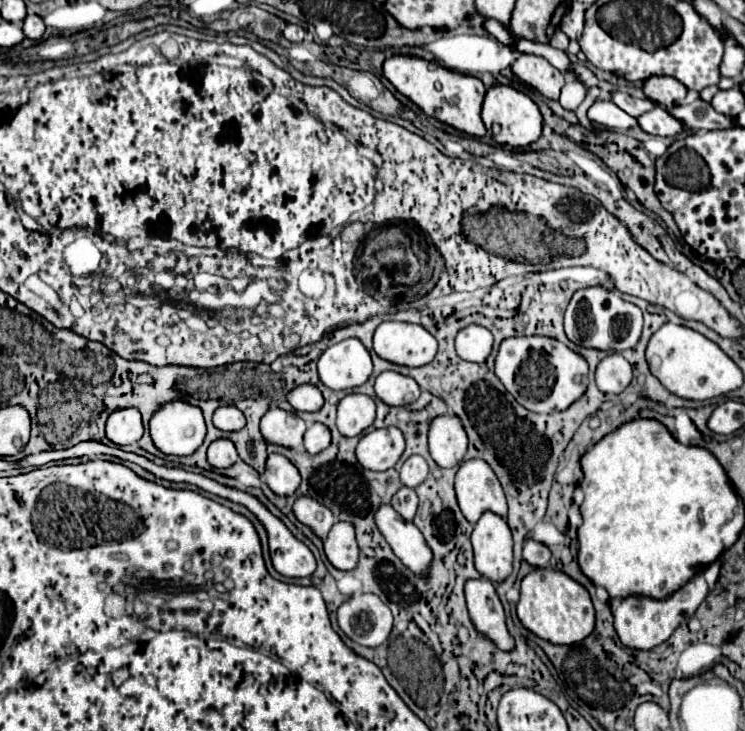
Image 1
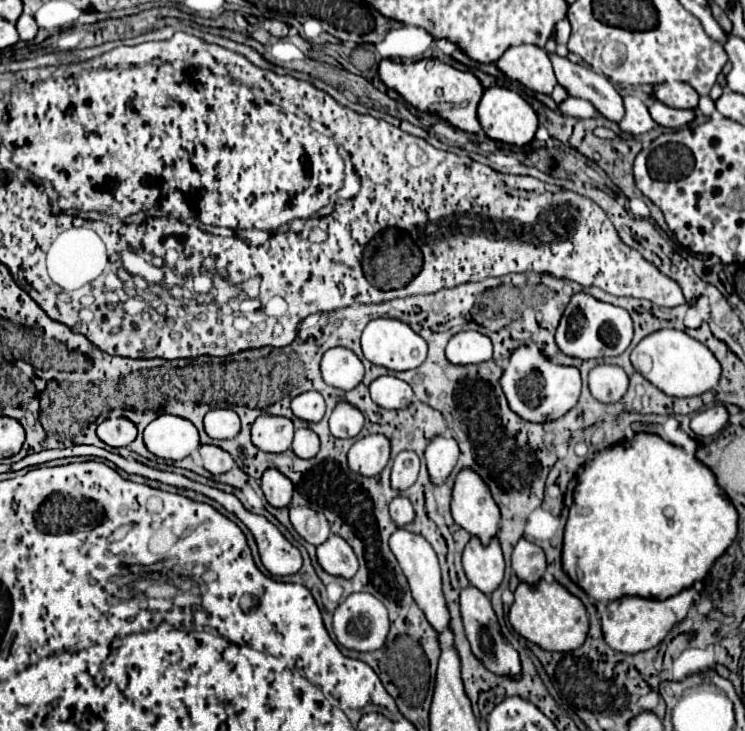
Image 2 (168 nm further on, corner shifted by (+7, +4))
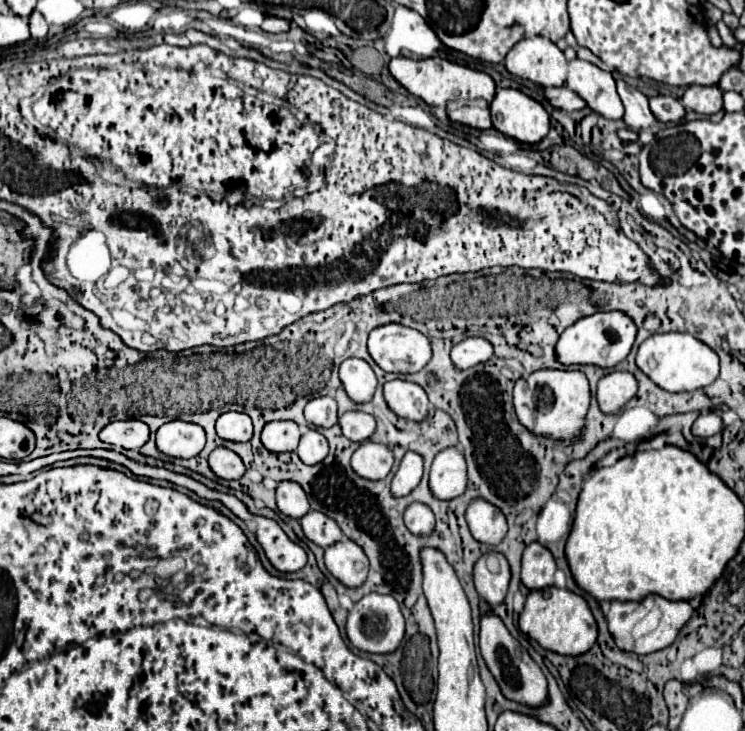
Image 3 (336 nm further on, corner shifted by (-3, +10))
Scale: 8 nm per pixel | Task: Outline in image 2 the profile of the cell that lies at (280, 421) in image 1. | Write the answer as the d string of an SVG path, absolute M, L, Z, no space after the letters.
M258 416L252 426L252 444L262 452L280 454L292 444L292 420L282 416Z

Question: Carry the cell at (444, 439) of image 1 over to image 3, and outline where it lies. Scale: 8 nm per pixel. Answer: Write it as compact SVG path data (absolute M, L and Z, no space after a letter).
M456 446L436 454L430 470L430 490L440 500L456 498L466 490L466 460Z

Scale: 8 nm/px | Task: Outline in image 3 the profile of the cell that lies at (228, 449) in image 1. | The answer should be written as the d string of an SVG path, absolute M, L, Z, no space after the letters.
M218 446L210 452L208 464L212 468L212 472L224 480L236 480L244 474L244 462L242 458L238 458L238 454L234 454L232 450Z

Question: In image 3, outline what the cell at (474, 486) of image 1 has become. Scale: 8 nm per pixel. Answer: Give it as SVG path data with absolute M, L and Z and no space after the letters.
M474 498L468 508L466 508L466 522L470 526L470 532L476 540L496 546L502 542L502 538L508 532L508 524L506 524L506 516L500 508L496 508L494 504L482 500L482 498Z

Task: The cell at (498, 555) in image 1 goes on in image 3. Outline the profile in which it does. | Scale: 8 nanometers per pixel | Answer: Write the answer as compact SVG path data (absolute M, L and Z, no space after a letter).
M486 552L474 564L474 584L490 606L498 606L510 584L510 564L502 552Z

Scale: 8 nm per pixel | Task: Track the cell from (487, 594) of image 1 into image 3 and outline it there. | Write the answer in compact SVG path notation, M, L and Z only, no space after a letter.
M480 600L480 652L486 660L486 666L490 668L492 676L496 678L502 694L508 700L516 700L530 706L540 706L546 702L546 678L538 664L530 658L530 654L518 644L518 640L512 638L500 616L492 612L492 606L486 600Z

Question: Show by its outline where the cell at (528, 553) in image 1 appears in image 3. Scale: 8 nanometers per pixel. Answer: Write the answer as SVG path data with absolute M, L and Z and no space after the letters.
M532 542L526 546L522 556L522 582L530 590L542 590L554 584L556 562L552 552L540 544Z

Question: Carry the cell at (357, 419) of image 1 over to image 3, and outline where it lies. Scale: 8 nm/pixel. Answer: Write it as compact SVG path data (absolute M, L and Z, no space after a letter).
M352 410L340 416L340 428L342 428L342 434L352 442L364 442L372 436L376 428L376 420L366 412Z

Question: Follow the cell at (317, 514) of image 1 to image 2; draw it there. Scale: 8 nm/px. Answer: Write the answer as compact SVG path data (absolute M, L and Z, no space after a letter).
M290 506L290 522L294 530L314 546L324 544L324 540L328 540L332 534L328 520L320 512L306 506Z

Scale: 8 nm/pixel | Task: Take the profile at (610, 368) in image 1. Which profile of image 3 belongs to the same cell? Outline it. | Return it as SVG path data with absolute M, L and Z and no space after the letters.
M614 370L602 376L596 392L600 410L606 414L618 412L636 394L636 390L638 390L638 380L634 378L632 372Z

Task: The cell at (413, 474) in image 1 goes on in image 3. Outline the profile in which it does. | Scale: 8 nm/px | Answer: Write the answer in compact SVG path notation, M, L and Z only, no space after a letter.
M412 450L406 452L392 480L392 494L394 496L410 494L420 484L422 468L424 468L424 458Z

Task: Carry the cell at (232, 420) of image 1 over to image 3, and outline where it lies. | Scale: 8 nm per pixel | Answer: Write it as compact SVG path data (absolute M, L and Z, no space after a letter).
M224 412L216 420L216 432L224 440L246 442L252 438L252 420L244 412Z

